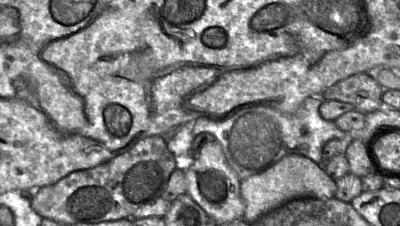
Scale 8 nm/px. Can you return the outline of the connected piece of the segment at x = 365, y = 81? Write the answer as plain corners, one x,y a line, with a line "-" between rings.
357,73
328,87
322,97
350,103
355,111
367,114
383,107
383,91
374,73

